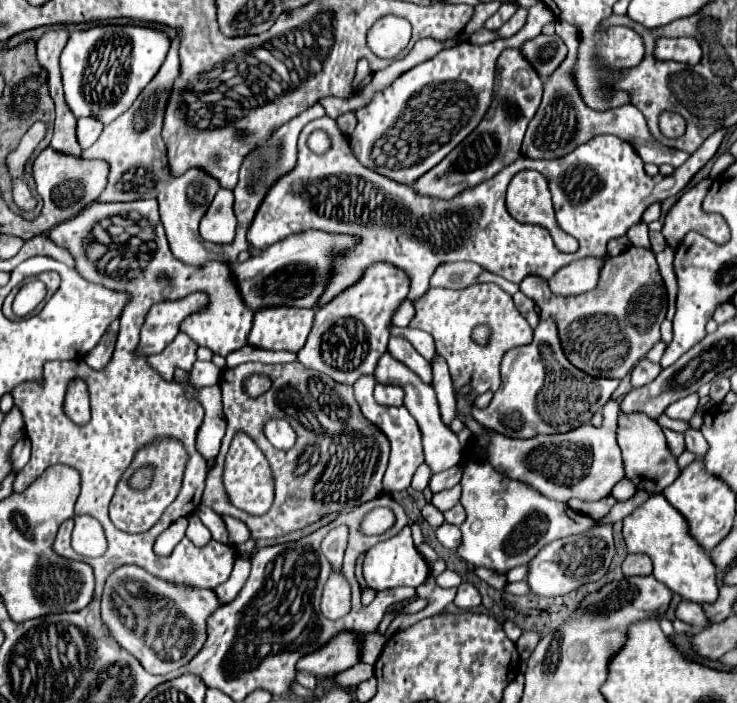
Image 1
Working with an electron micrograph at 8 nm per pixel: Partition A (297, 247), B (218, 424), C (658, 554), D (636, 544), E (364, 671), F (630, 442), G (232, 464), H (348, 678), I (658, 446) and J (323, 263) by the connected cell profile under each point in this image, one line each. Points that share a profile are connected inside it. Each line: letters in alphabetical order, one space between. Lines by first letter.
A J
B
C D
E H
F I
G

